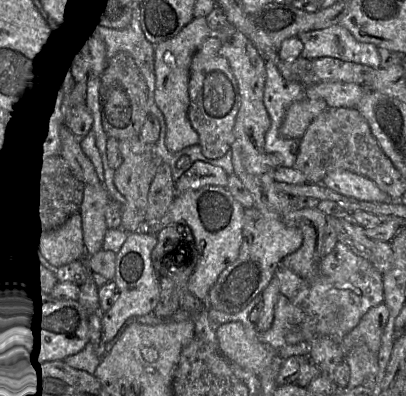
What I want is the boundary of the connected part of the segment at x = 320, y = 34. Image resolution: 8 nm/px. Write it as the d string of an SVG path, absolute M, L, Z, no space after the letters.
M339 24L301 33L297 38L303 43L301 58L314 60L331 57L366 65L373 69L380 68L381 57L378 47L357 41L346 28Z

